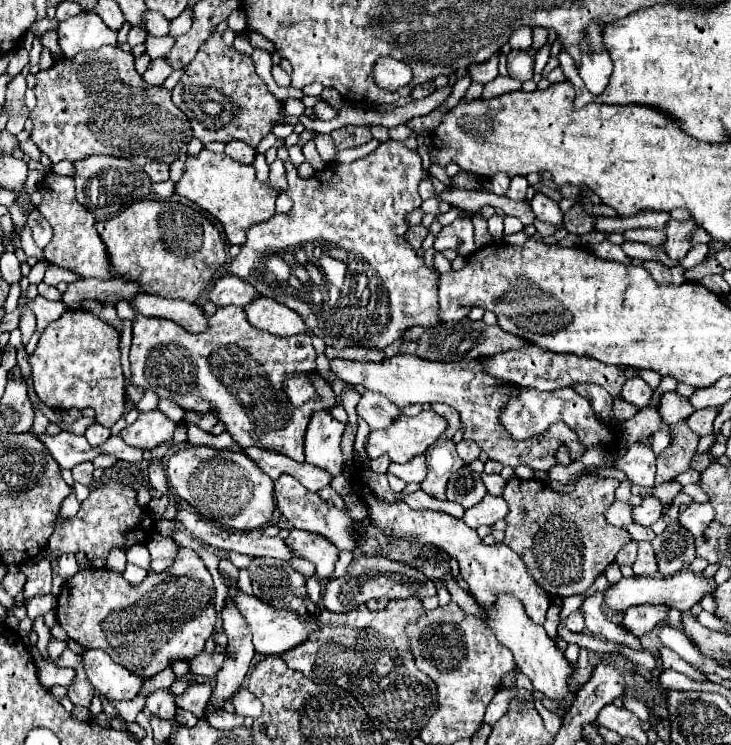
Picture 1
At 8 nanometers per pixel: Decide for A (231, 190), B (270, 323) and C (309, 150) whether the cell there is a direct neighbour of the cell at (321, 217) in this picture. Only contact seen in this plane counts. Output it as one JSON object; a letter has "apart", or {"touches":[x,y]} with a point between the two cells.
{"A":{"touches":[255,224]},"B":{"touches":[290,309]},"C":{"touches":[322,169]}}

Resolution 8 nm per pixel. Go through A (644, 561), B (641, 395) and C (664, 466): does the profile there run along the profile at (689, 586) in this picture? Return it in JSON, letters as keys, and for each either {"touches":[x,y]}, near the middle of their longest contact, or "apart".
{"A":{"touches":[646,576]},"B":"apart","C":"apart"}

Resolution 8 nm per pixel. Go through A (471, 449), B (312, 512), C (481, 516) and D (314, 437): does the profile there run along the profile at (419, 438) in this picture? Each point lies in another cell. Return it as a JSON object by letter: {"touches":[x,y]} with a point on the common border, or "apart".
{"A":"apart","B":"apart","C":"apart","D":"apart"}

